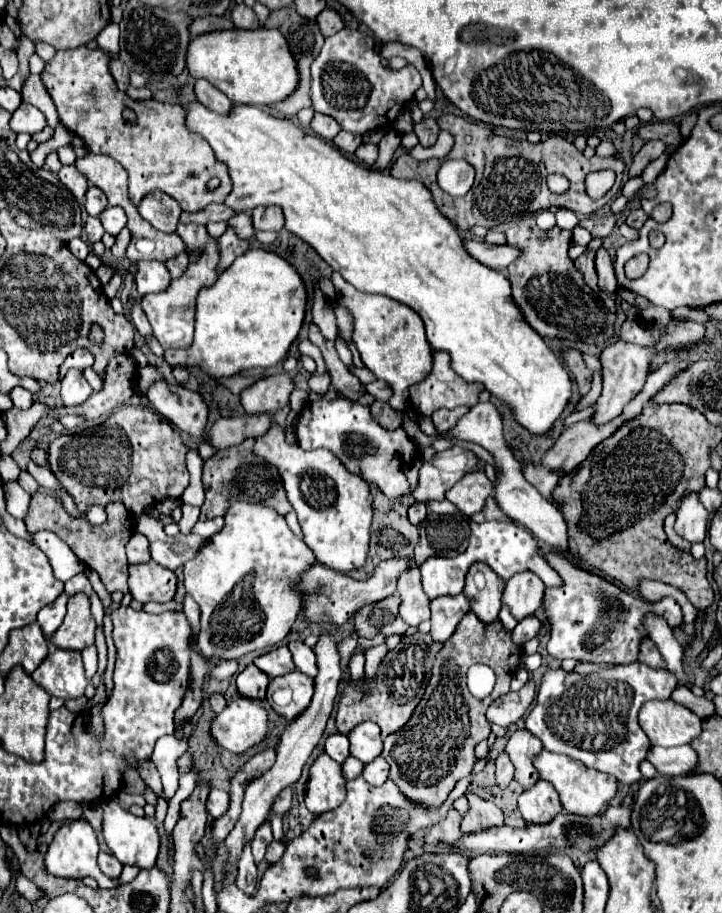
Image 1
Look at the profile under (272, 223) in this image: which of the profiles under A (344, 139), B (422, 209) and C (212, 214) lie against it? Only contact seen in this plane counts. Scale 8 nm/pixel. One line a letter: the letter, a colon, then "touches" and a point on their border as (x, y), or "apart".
A: apart
B: touches (272, 205)
C: apart

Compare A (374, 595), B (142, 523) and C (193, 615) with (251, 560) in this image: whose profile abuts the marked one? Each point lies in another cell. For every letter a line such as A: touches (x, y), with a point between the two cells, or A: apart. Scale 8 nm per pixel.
A: touches (297, 583)
B: touches (196, 554)
C: touches (199, 610)

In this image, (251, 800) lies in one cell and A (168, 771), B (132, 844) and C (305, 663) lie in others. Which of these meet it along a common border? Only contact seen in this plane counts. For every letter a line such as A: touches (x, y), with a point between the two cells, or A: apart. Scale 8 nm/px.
A: apart
B: apart
C: touches (316, 662)

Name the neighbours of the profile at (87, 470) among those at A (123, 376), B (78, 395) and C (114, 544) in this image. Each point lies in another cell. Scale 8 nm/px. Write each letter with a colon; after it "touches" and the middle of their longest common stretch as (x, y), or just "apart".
A: touches (116, 408)
B: apart
C: touches (124, 505)

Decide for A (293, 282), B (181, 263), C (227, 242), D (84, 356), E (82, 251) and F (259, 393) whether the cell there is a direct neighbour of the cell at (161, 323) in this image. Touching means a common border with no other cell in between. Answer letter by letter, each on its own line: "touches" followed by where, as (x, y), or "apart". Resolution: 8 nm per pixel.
A: touches (194, 319)
B: touches (182, 274)
C: touches (218, 258)
D: apart
E: apart
F: apart

